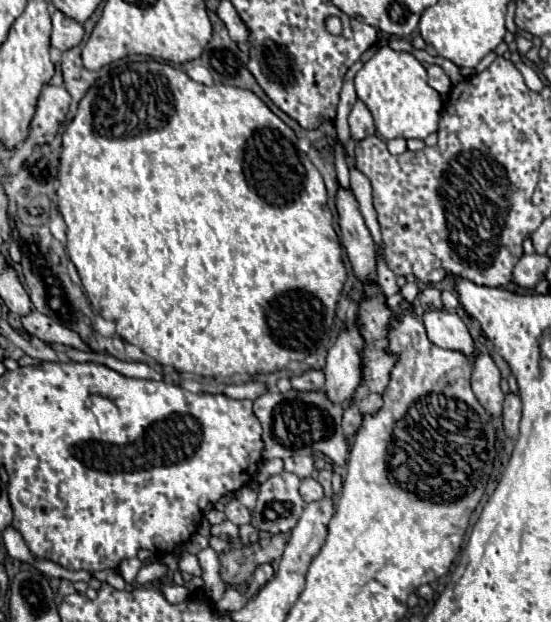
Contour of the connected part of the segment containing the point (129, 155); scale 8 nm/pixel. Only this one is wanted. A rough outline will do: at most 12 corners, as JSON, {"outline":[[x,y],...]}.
{"outline":[[99,77],[57,207],[159,365],[269,373],[347,271],[253,93]]}

